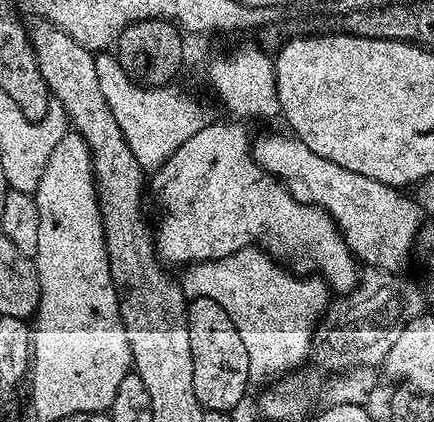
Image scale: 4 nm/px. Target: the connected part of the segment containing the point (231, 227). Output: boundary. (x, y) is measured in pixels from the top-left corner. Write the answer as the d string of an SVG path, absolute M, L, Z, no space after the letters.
M208 122L150 177L150 191L152 188L163 203L164 216L153 228L155 251L160 261L167 266L190 266L202 260L231 256L242 248L258 246L280 261L295 260L297 267L307 268L299 270L318 274L326 280L328 289L335 291L336 288L336 293L352 292L361 279L361 268L343 241L334 218L325 210L294 200L285 185L259 167L251 155L252 137L247 137L246 130L239 125L242 123L231 123L235 124Z

